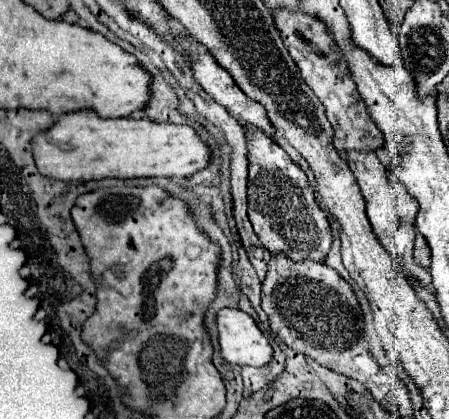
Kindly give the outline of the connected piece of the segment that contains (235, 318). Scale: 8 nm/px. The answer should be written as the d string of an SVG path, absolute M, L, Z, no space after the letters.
M224 308L216 318L222 358L238 366L266 366L272 360L272 346L252 316L242 310Z

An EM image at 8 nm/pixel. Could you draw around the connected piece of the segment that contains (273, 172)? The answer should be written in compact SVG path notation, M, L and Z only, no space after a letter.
M250 128L248 136L248 216L258 234L262 246L272 254L284 254L294 262L314 260L324 262L332 248L332 228L320 210L314 190L300 166L296 166L290 156L262 130Z

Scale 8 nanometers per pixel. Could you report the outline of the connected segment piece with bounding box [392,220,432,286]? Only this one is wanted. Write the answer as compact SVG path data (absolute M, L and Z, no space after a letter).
M402 220L402 222L398 224L398 230L392 234L392 238L394 238L394 242L396 242L396 252L394 252L394 256L396 256L396 260L400 262L400 266L402 266L410 276L418 278L422 286L428 286L428 284L432 282L428 268L422 268L422 266L416 264L414 258L412 258L414 236L416 236L414 224Z

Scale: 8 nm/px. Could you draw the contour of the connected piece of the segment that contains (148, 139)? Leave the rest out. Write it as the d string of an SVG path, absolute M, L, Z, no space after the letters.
M90 110L60 116L48 132L36 134L32 144L40 172L64 182L150 176L188 178L212 160L210 146L188 124L152 122L148 118L100 118Z

